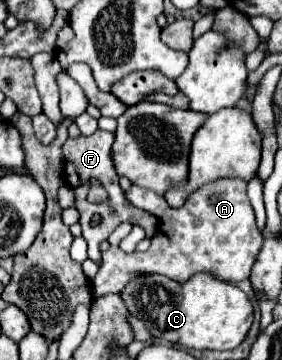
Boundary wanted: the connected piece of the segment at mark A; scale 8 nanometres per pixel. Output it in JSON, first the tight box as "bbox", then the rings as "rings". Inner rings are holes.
{"bbox":[93,178,263,298],"rings":[[[237,178],[215,180],[193,192],[181,208],[171,208],[165,198],[155,192],[131,186],[127,190],[129,202],[155,214],[159,218],[159,232],[151,238],[147,252],[125,254],[119,246],[109,246],[109,250],[103,252],[103,264],[93,278],[93,298],[109,292],[119,294],[129,280],[141,274],[161,274],[177,282],[187,282],[199,272],[207,272],[223,282],[249,278],[263,244],[263,234],[257,230],[255,214],[245,188],[247,184]]]}

